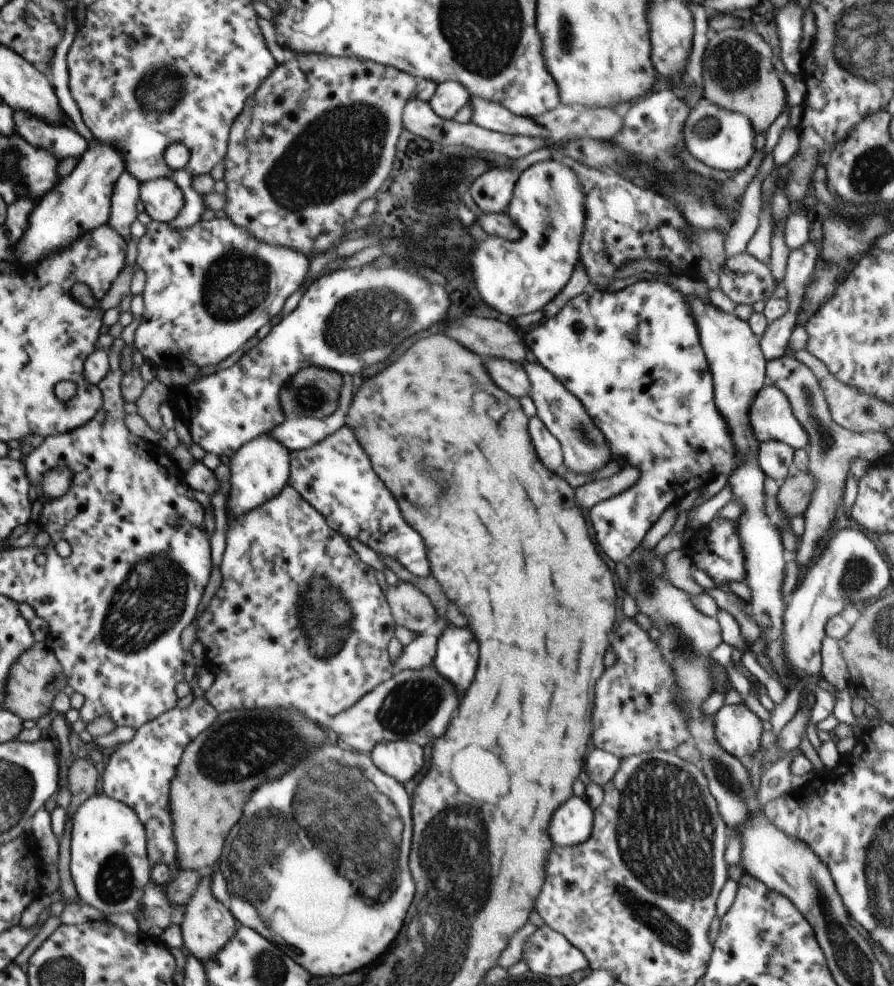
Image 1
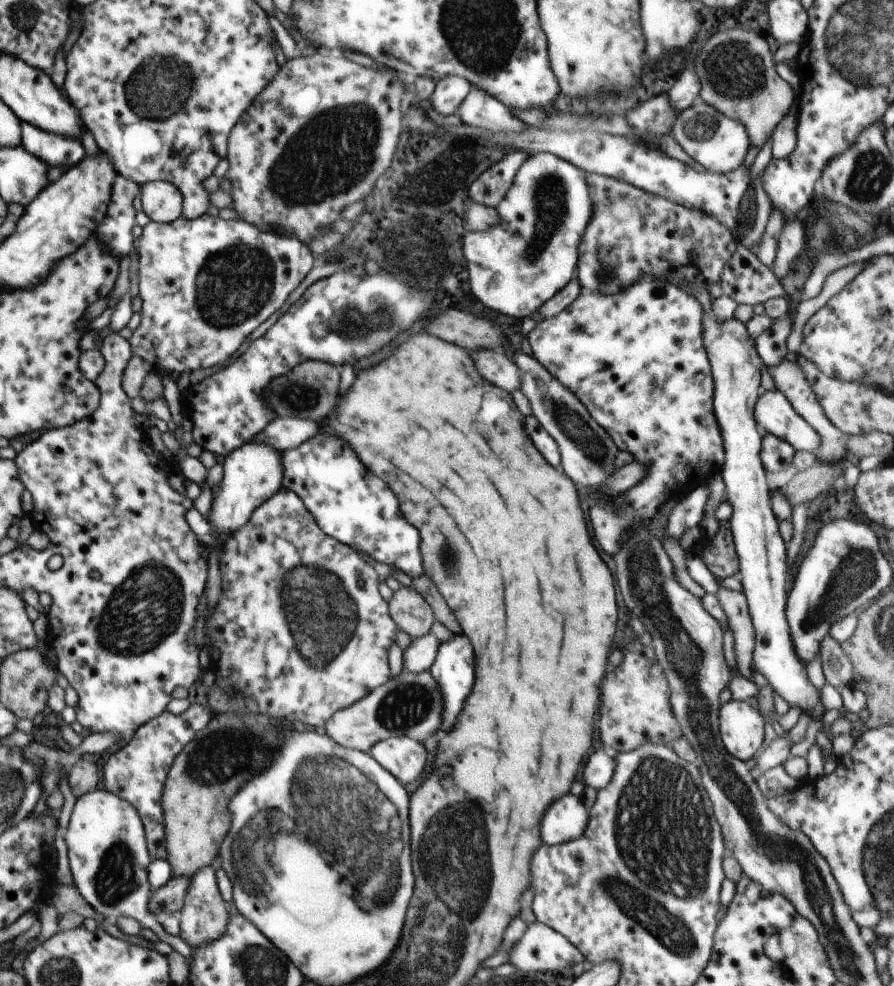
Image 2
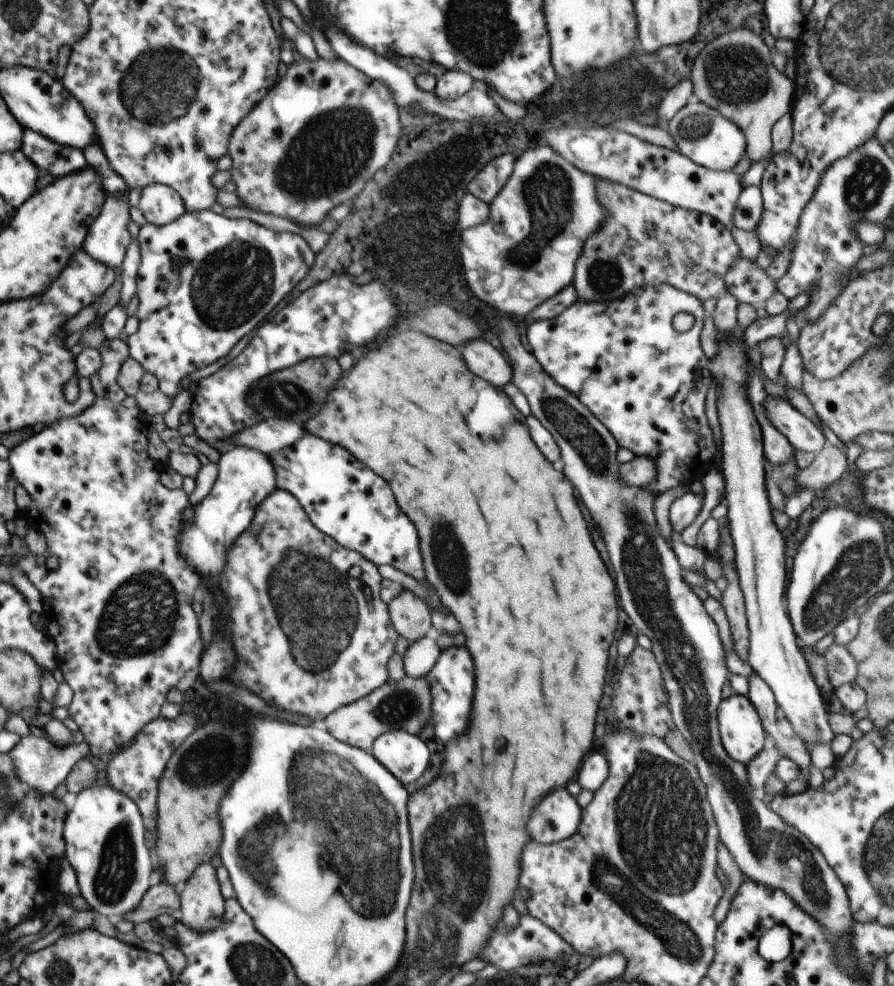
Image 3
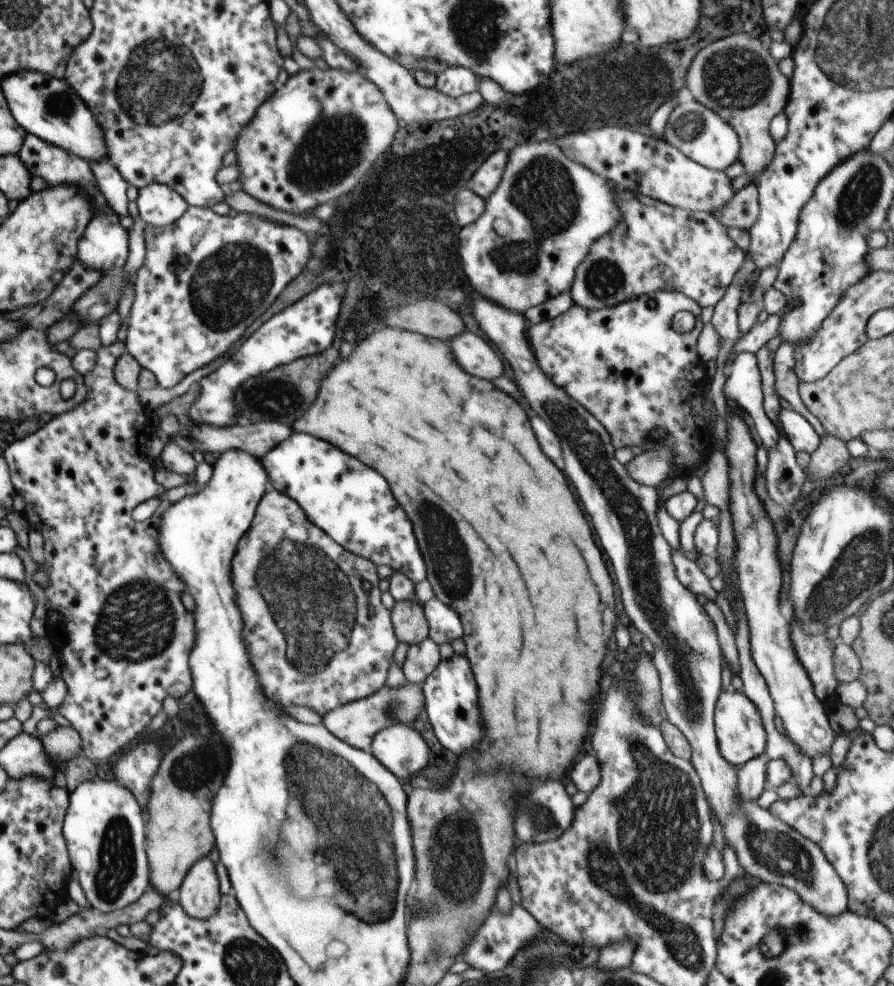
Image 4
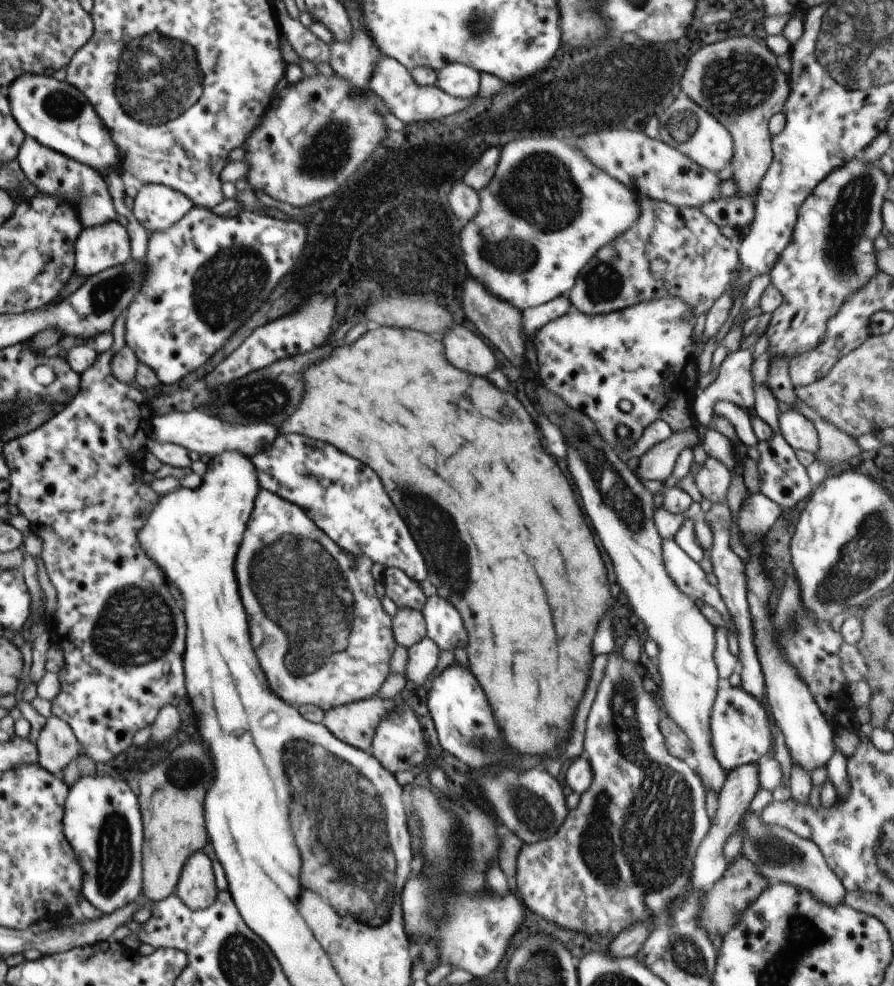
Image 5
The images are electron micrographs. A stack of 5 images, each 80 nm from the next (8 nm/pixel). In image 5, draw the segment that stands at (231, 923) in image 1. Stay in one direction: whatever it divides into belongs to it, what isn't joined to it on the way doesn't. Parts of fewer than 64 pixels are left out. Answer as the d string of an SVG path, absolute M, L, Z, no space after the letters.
M202 851L195 852L186 861L175 893L193 911L204 910L214 904L219 890L216 886L213 861Z

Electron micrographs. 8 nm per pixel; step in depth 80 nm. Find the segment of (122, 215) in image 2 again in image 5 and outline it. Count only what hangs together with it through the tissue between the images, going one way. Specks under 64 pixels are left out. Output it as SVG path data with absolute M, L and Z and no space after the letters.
M117 220L84 227L75 242L74 254L75 270L85 277L123 265L132 260L128 231Z

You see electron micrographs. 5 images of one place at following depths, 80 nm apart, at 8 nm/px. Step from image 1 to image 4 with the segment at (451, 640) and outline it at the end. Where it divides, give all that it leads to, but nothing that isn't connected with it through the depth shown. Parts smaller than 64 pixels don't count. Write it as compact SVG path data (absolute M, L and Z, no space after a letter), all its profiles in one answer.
M454 653L451 658L442 659L421 685L425 712L438 742L457 756L467 753L482 738L484 718L478 710L478 688L466 655Z

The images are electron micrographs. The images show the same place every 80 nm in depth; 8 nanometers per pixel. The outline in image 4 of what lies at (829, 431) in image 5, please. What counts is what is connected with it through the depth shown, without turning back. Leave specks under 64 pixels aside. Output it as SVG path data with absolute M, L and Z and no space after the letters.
M827 432L826 437L822 437L820 446L811 454L810 462L804 469L807 480L828 480L832 476L841 474L842 468L853 462L846 443Z

